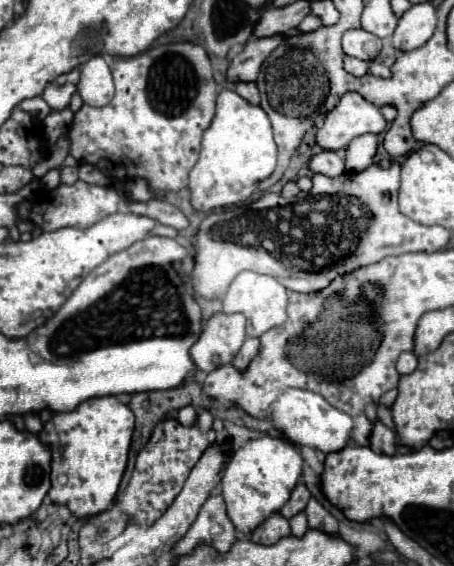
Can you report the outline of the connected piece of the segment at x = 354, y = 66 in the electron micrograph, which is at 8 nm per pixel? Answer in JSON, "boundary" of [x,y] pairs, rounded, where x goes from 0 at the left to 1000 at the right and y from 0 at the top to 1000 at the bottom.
{"boundary":[[[758,99],[758,124],[775,134],[802,134],[811,127],[811,113],[802,106],[789,106],[789,102],[771,102],[771,99]]]}

